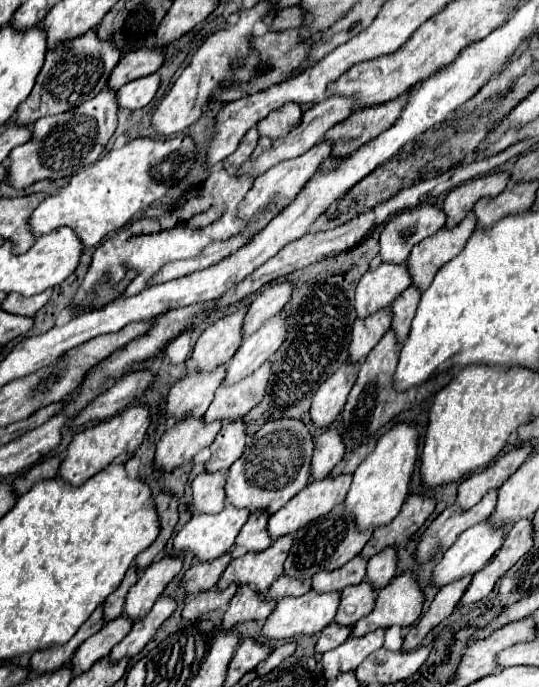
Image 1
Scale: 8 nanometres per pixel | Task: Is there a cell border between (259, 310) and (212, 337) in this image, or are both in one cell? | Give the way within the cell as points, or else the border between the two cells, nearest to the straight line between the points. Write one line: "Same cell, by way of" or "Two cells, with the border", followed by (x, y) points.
Two cells, with the border (243, 339), (243, 337), (241, 336), (241, 328), (249, 304)

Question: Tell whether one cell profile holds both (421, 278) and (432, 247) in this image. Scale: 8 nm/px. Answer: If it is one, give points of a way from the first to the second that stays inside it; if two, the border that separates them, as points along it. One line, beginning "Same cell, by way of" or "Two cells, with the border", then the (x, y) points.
Same cell, by way of (419, 261)

